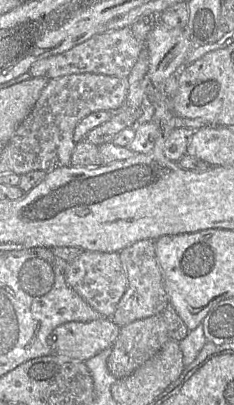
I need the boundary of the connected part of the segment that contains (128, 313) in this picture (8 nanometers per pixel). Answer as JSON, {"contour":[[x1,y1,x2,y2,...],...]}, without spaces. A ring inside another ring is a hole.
{"contour":[[144,239,137,241,121,250,119,255,127,275,127,289,111,317,113,322,119,327,123,327,135,320,161,314,168,306,169,298,155,253,155,240]]}

